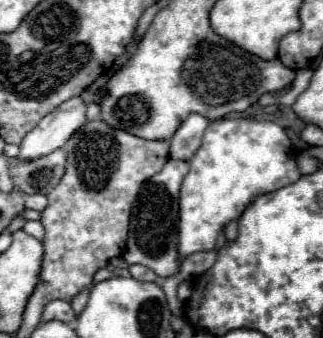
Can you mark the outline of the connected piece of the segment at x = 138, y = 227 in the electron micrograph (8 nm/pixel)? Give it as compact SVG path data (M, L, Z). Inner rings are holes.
M168 159L166 165L162 167L160 173L150 177L142 189L138 199L134 201L132 207L132 217L130 217L130 233L128 233L128 243L124 251L124 261L128 265L140 263L148 269L152 269L160 277L172 277L180 269L180 259L176 251L176 239L178 239L178 193L184 175L188 173L188 163L186 161L174 161Z

